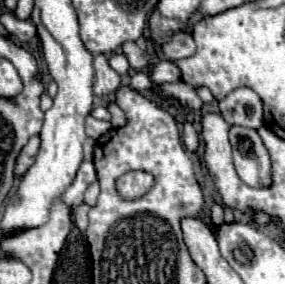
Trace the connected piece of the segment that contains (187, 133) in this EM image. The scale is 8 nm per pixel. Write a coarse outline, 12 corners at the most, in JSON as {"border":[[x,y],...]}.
{"border":[[184,125],[182,143],[188,151],[200,145],[198,133],[192,125]]}

